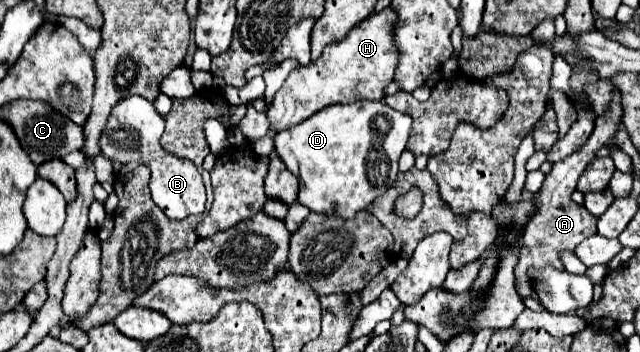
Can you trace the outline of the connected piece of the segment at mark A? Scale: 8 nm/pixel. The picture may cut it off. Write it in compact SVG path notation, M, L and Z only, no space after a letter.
M615 89L615 99L611 103L611 109L607 115L597 117L595 119L595 129L589 137L589 141L581 147L581 151L577 151L575 155L569 155L567 159L559 161L553 165L551 173L545 177L543 187L537 191L537 203L539 203L539 213L533 215L523 231L521 237L521 247L519 247L519 265L515 269L515 283L517 283L517 293L521 297L529 297L533 295L531 289L531 281L527 279L527 267L545 267L545 263L551 263L553 267L563 269L563 263L559 261L559 253L561 251L573 251L583 239L591 237L597 233L597 219L585 209L579 207L573 199L571 193L575 191L577 179L579 175L585 171L587 163L591 163L595 159L595 153L605 147L605 143L613 141L613 131L617 129L619 119L623 117L623 109L621 109L621 93Z

